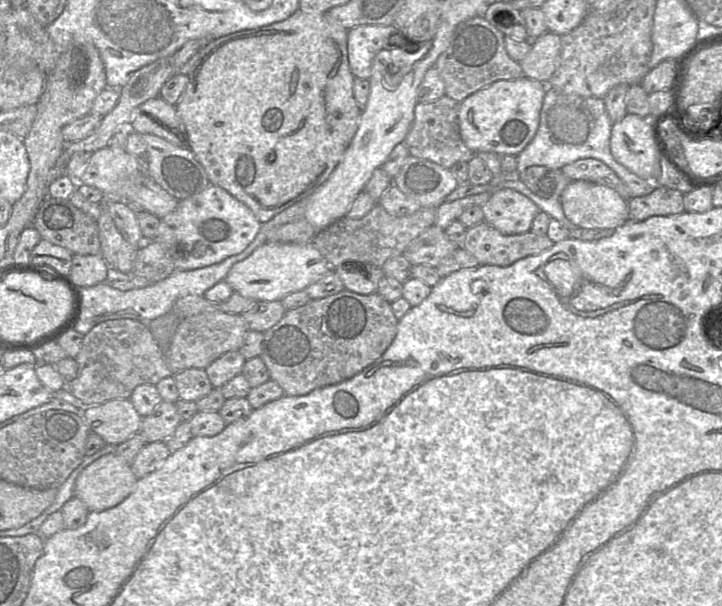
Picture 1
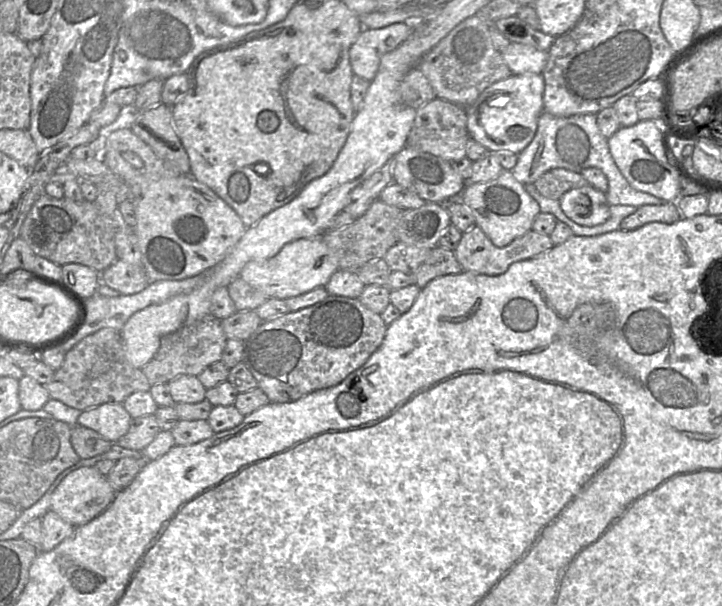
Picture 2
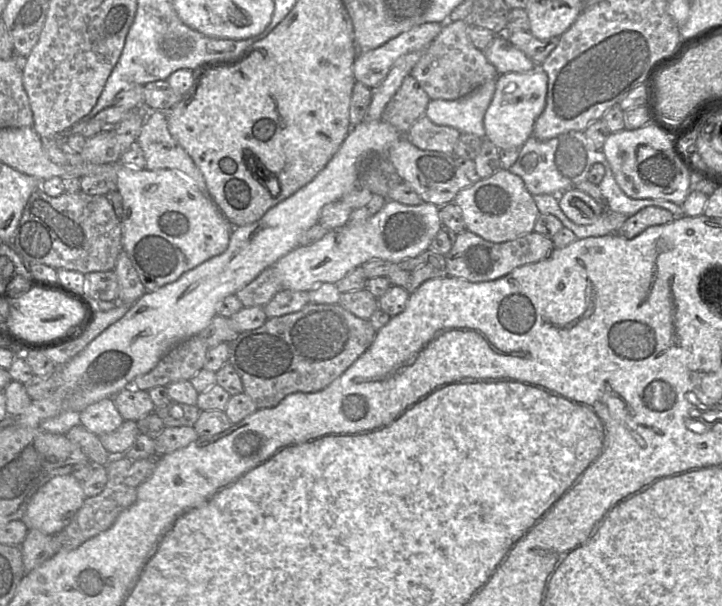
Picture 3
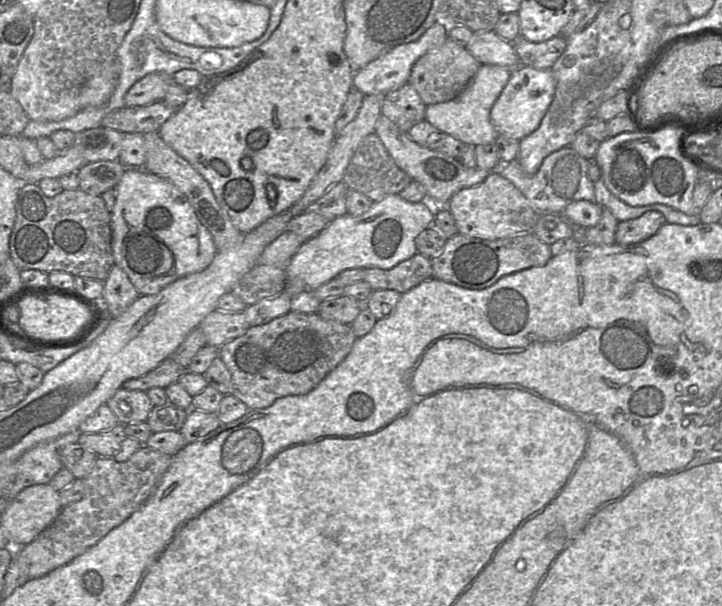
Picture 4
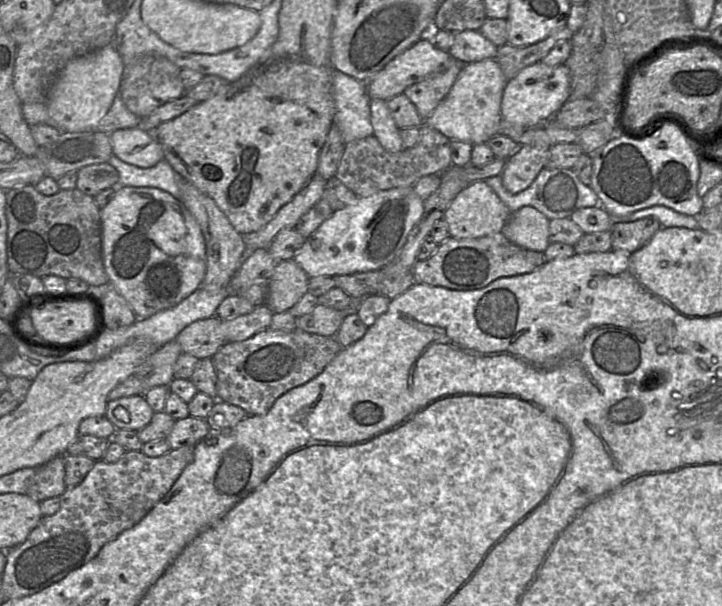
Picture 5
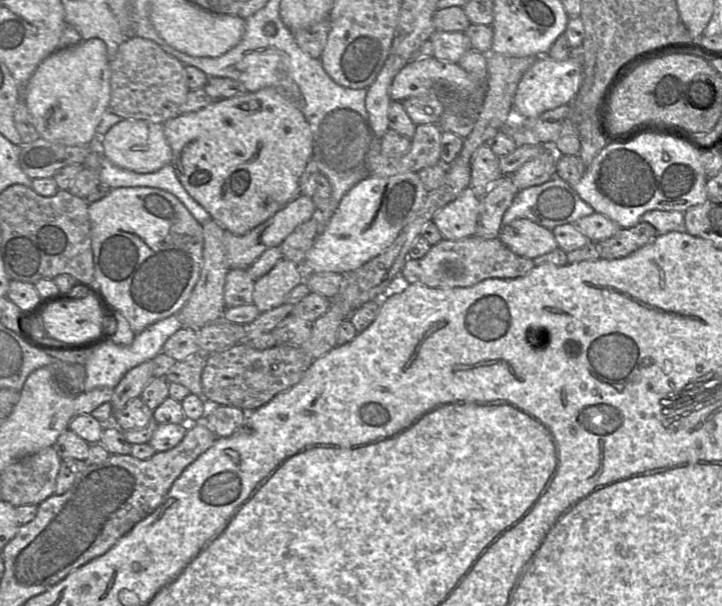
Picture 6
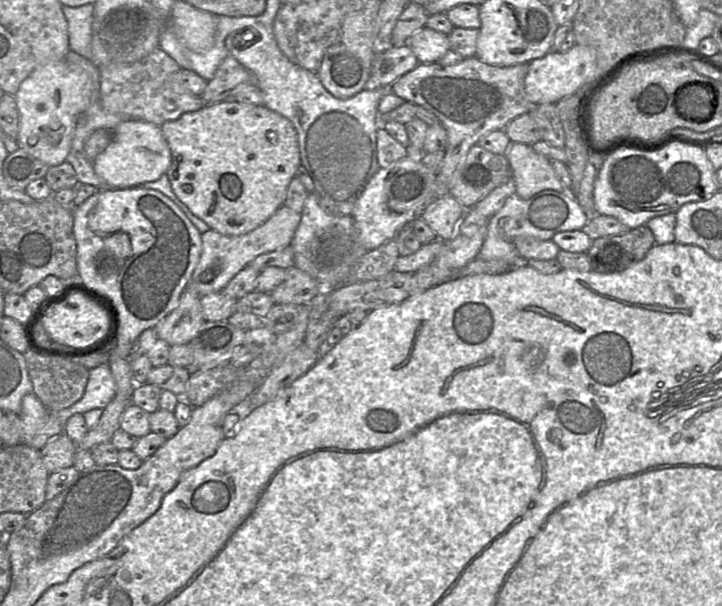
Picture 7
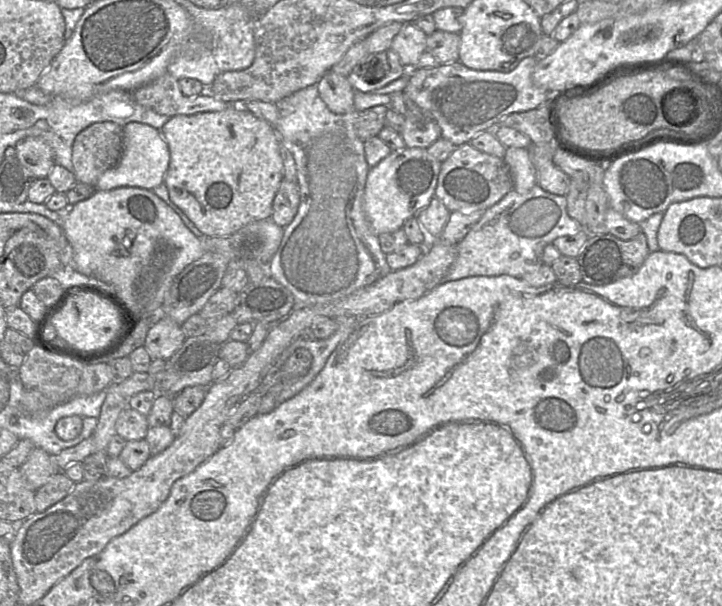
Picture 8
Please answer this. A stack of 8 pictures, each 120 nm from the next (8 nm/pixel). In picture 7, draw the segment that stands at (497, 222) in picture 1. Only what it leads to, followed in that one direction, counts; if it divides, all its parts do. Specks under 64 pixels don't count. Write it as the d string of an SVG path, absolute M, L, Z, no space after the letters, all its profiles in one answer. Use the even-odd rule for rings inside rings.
M446 195L430 201L420 217L435 232L438 239L447 241L455 235L457 226L466 212L467 209L453 196Z

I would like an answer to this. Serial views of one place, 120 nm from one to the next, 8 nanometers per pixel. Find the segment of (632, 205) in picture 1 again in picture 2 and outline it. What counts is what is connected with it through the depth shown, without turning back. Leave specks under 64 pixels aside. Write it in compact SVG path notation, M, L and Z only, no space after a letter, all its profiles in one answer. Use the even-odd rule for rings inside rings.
M665 202L660 205L643 205L622 220L620 229L630 231L651 222L673 224L681 218L682 215L676 202Z

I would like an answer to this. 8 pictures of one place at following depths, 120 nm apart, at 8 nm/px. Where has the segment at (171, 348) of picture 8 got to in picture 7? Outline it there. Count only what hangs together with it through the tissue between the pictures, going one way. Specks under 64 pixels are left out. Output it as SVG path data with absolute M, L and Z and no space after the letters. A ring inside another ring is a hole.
M189 286L183 292L176 309L169 313L153 328L159 339L166 341L170 346L188 344L201 331L206 323L201 297Z

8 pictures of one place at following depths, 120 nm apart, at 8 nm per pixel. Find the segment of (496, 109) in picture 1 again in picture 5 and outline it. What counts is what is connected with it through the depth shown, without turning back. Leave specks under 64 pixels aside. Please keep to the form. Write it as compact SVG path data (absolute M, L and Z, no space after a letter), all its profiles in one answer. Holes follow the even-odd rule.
M536 62L525 68L507 82L501 101L501 116L507 122L531 127L551 119L569 99L571 75L565 64L549 66Z

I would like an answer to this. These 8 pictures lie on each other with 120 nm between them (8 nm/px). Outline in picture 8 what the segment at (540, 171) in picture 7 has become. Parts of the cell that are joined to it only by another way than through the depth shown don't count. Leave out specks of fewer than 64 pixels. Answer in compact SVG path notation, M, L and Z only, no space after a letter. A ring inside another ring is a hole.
M506 148L504 161L513 182L513 189L520 194L527 193L536 183L536 170L526 148Z

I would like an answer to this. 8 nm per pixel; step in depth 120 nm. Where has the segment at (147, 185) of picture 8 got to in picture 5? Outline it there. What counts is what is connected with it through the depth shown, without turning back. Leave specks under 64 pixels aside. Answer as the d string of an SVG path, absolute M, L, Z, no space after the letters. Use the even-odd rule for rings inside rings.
M140 127L118 129L110 133L113 154L138 167L148 168L164 159L163 148L155 132Z

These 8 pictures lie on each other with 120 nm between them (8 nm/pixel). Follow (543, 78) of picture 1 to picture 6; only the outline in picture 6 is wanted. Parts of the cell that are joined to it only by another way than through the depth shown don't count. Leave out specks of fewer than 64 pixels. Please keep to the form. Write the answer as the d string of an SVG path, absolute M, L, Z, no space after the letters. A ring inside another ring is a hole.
M434 30L429 40L433 45L435 58L457 63L471 49L471 42L465 32L444 32Z

